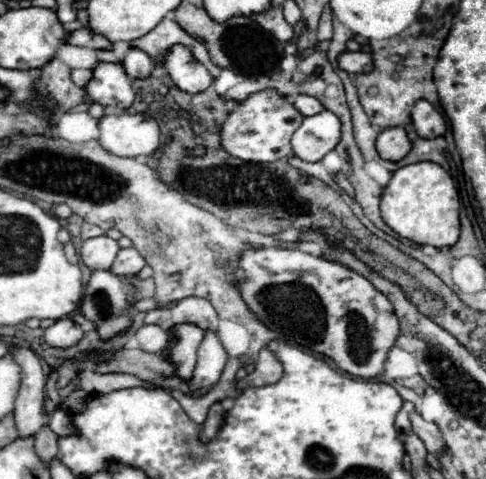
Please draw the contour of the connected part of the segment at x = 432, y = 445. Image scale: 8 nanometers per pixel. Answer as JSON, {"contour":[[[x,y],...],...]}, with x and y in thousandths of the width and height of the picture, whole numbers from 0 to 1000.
{"contour":[[[856,858],[844,862],[844,883],[848,883],[848,900],[872,921],[877,937],[885,946],[893,946],[897,954],[905,954],[905,946],[914,942],[914,916],[909,916],[909,904],[905,896],[893,887],[893,883],[877,883]]]}

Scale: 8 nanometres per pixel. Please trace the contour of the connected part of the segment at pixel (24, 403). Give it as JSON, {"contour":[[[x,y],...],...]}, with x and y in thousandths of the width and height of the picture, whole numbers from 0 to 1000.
{"contour":[[[25,729],[29,749],[45,766],[45,812],[33,833],[29,875],[37,912],[74,912],[74,904],[95,887],[91,871],[91,775],[82,749],[62,729]]]}

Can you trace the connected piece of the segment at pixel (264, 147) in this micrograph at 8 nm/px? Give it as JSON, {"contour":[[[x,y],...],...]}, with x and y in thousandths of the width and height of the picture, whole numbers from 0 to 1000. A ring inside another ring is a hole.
{"contour":[[[547,186],[535,194],[514,198],[506,211],[490,219],[486,232],[469,240],[469,248],[457,261],[457,307],[498,332],[498,336],[519,336],[519,340],[551,340],[551,336],[572,336],[572,332],[593,332],[601,328],[601,307],[597,290],[621,257],[621,240],[605,228],[601,211],[584,198],[576,198],[564,186]]]}

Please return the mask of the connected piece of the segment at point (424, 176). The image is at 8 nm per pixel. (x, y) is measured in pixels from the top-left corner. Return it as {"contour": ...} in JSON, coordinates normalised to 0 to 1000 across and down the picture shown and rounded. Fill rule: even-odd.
{"contour":[[[860,336],[848,344],[831,344],[815,353],[786,395],[782,411],[782,445],[786,457],[823,491],[864,511],[893,516],[930,516],[947,491],[942,461],[942,399],[926,374],[926,365],[889,336]]]}

